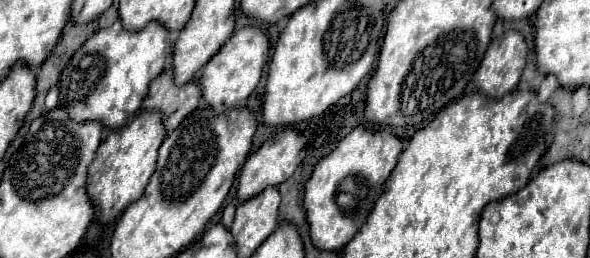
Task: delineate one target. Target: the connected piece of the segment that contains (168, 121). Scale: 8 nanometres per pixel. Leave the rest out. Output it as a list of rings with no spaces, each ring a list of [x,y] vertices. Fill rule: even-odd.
[[[173,68],[163,70],[151,84],[149,94],[143,100],[143,110],[161,110],[163,112],[163,124],[167,132],[177,128],[181,120],[197,108],[201,100],[201,86],[197,82],[187,82],[183,86],[175,84]]]

